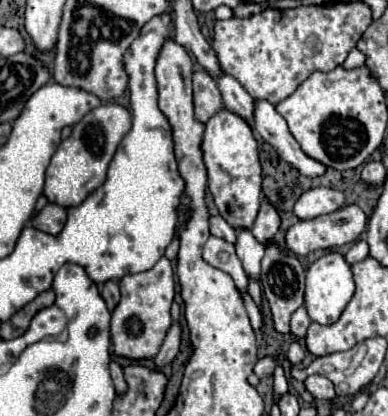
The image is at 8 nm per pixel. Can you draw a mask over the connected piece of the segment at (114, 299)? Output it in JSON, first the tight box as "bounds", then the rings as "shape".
{"bounds":[99,280,121,310],"shape":[[[109,280],[109,282],[101,284],[101,286],[99,286],[99,292],[101,292],[107,308],[113,310],[113,308],[117,306],[119,298],[121,298],[121,296],[119,296],[119,284],[117,284],[117,280]]]}

